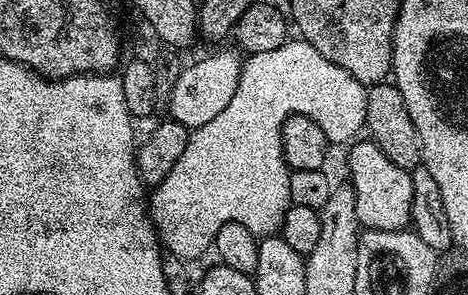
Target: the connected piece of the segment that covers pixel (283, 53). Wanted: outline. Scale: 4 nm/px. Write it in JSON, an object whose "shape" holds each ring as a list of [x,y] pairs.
{"shape":[[[301,37],[287,38],[286,43],[280,45],[280,49],[268,49],[268,53],[246,55],[242,59],[242,82],[239,83],[232,101],[228,101],[224,113],[219,113],[217,117],[212,117],[212,121],[208,121],[208,125],[200,125],[190,131],[190,140],[188,145],[184,145],[184,153],[180,156],[180,161],[176,161],[176,165],[172,165],[172,169],[168,172],[168,177],[164,177],[164,181],[160,181],[158,186],[149,192],[150,220],[154,222],[154,229],[158,233],[161,246],[169,254],[180,257],[183,261],[191,261],[190,259],[198,259],[205,251],[209,252],[213,248],[216,233],[220,233],[220,225],[239,223],[244,225],[244,229],[251,231],[255,237],[275,234],[281,228],[286,211],[292,205],[290,194],[288,193],[291,169],[287,166],[285,153],[282,151],[282,127],[286,119],[292,115],[306,115],[324,131],[330,141],[349,144],[359,134],[357,131],[361,132],[365,128],[367,90],[367,84],[356,81],[356,77],[352,77],[352,73],[348,73],[340,65],[332,65],[332,61],[328,61],[328,57],[316,53],[316,49],[312,49],[312,45],[308,45],[305,39]]]}

